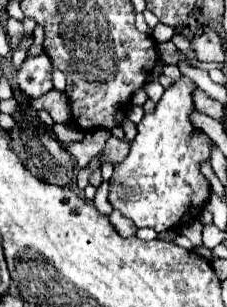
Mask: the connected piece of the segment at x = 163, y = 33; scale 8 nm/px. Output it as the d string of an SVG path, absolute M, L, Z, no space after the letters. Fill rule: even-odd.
M157 23L157 27L153 29L153 39L155 39L157 43L169 41L173 35L175 35L175 29L169 27L169 25L165 25L165 23Z

